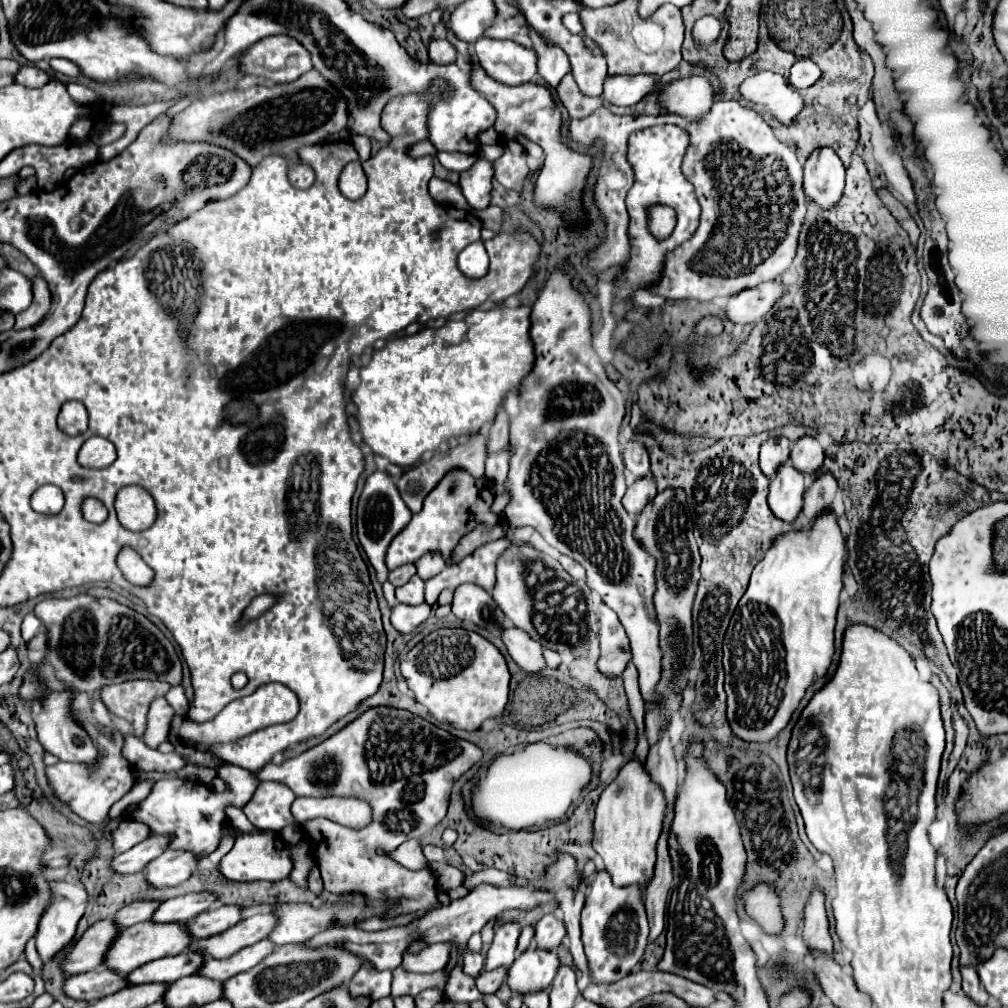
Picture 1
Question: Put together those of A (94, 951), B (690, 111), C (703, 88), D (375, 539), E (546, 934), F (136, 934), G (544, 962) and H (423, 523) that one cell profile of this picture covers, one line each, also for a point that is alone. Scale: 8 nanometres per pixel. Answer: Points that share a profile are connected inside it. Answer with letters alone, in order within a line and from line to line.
A
B C
D
E
F
G
H

